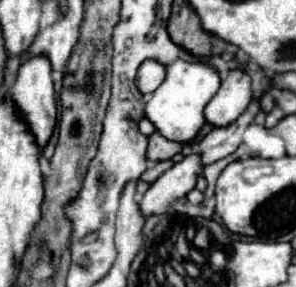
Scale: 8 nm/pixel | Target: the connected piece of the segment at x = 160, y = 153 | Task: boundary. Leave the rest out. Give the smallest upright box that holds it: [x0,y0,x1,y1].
[147,131,185,161]

